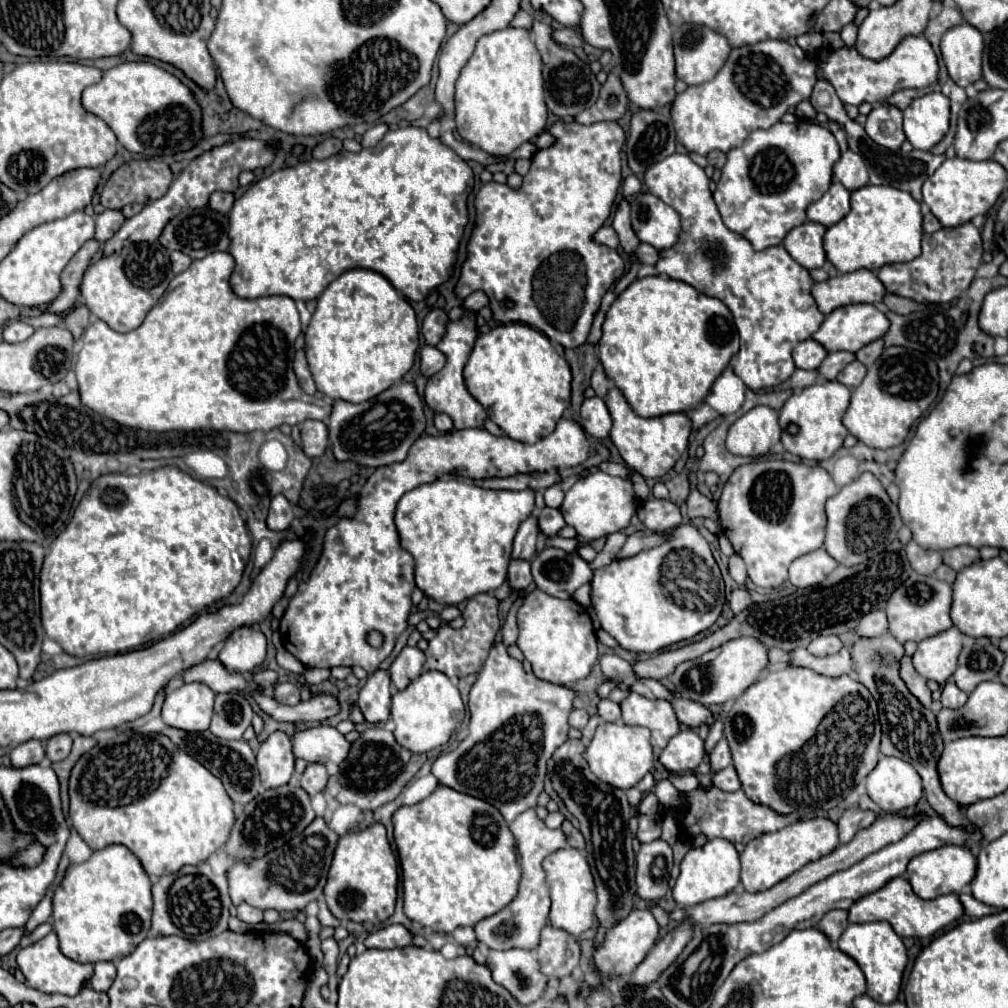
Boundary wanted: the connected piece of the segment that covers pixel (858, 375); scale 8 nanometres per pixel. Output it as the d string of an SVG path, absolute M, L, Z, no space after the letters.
M855 360L855 362L847 364L847 368L843 368L843 372L839 372L837 382L845 384L845 386L849 386L849 388L855 388L855 386L859 386L861 380L865 378L865 372L867 372L865 366L863 366L859 360Z

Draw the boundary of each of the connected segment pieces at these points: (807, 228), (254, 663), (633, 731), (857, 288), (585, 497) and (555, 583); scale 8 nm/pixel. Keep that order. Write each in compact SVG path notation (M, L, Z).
M805 222L805 224L793 228L785 236L783 246L791 254L791 258L797 260L807 270L821 268L827 260L825 250L823 250L823 234L825 232L827 232L827 228L823 224Z
M239 626L227 638L219 660L231 668L231 672L253 672L265 660L267 638L259 626Z
M601 722L591 744L587 746L583 758L587 760L591 772L599 780L603 780L605 784L611 784L615 788L629 790L653 768L653 748L651 748L649 738L651 738L649 730L643 726Z
M857 270L851 274L827 278L825 282L815 282L811 296L815 298L819 310L823 314L829 314L835 308L847 304L877 304L885 296L885 288L883 284L879 284L879 278L871 270Z
M595 470L587 478L577 480L565 492L561 512L567 520L567 526L573 526L577 530L577 536L583 542L591 542L627 528L631 522L631 516L637 512L637 506L639 506L639 500L633 492L633 484L627 478L609 476L601 470Z
M545 548L545 550L537 552L537 556L531 562L531 574L533 574L533 580L535 580L537 588L547 592L549 596L555 596L555 598L571 598L571 594L579 586L589 584L591 578L593 578L593 572L583 558L579 558L575 554L569 554L561 548Z

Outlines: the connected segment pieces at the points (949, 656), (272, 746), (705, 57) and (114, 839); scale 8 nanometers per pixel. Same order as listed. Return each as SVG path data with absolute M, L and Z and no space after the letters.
M953 626L947 632L919 642L917 652L913 654L913 666L927 680L935 680L943 686L943 682L947 682L957 668L961 646L963 634Z
M273 732L257 752L257 768L265 788L273 790L285 786L293 774L295 758L291 756L289 736L283 732Z
M685 24L685 26L675 28L673 46L675 46L677 78L681 78L687 86L695 86L695 84L703 84L707 80L713 80L731 52L731 46L725 36L721 36L701 24Z
M131 732L131 736L115 736L113 740L97 742L91 752L79 758L71 772L69 798L73 828L93 850L101 850L109 844L123 844L141 860L149 876L165 876L179 872L187 864L205 862L213 852L223 848L235 824L233 802L223 782L195 758L179 752L163 734Z

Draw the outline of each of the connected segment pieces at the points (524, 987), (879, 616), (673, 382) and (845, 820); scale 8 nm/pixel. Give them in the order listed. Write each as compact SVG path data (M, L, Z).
M491 950L487 966L493 972L493 980L505 986L525 1006L539 1000L547 986L547 978L539 972L539 962L531 950Z
M883 610L869 612L867 616L863 616L857 628L859 636L883 636L885 632L889 632L889 622Z
M665 276L635 280L607 310L603 336L599 340L599 360L605 374L623 392L631 408L643 418L687 412L701 404L715 378L727 368L731 356L737 352L739 334L729 308L721 300L709 298L685 282Z
M851 808L851 810L845 810L843 816L839 818L837 822L837 828L839 828L839 840L845 844L845 842L851 842L851 838L871 826L875 822L875 814L871 810L859 810L859 808Z

